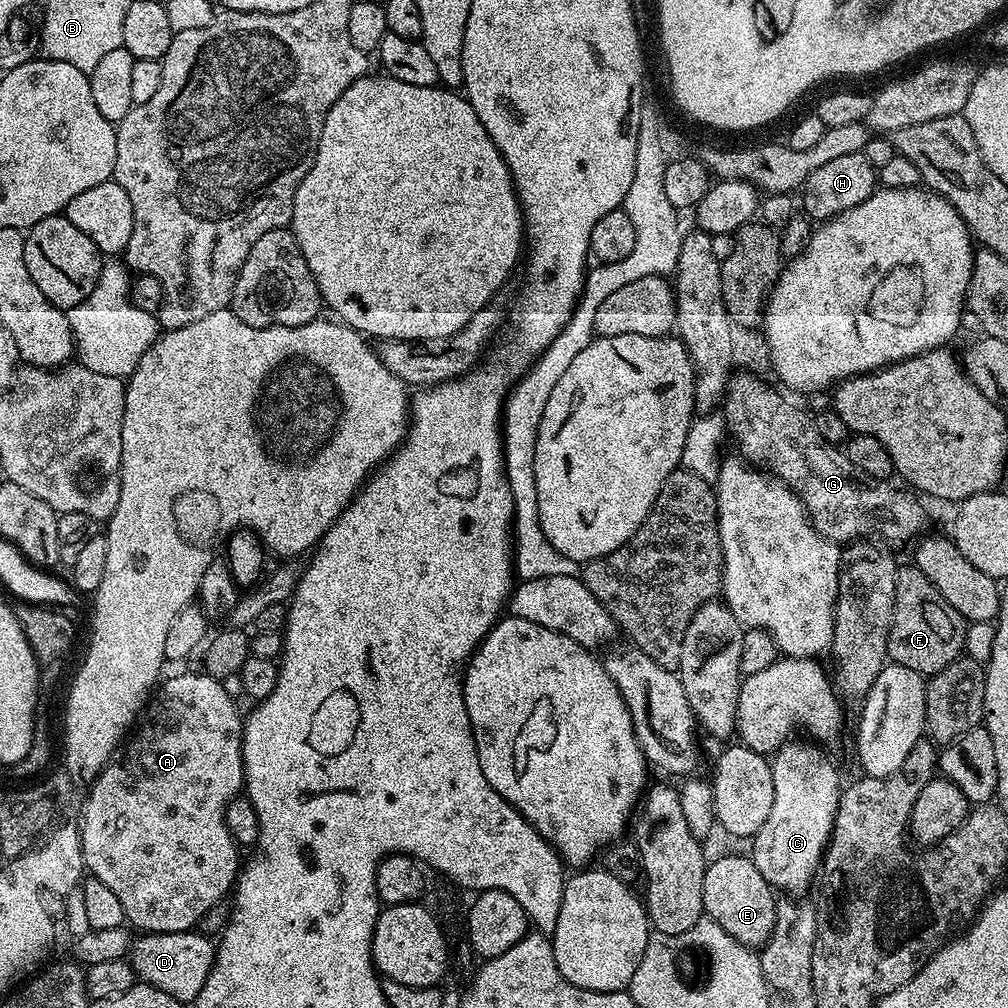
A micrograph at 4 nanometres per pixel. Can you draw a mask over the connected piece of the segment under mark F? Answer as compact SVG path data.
M914 566L897 567L896 601L892 625L888 631L888 660L906 666L919 676L931 678L938 675L950 662L960 659L965 651L964 639L969 625L964 616L938 594L934 582Z

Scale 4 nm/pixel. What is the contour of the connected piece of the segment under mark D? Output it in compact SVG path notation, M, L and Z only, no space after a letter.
M199 930L190 932L149 932L133 943L130 963L143 983L154 986L170 998L191 1005L206 986L206 978L216 961L216 944Z

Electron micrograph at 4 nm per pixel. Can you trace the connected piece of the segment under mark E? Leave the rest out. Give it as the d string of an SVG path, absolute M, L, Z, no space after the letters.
M751 855L720 856L704 869L702 902L705 913L748 948L759 950L770 938L776 921L777 899L772 885L758 874L758 866L754 866Z

